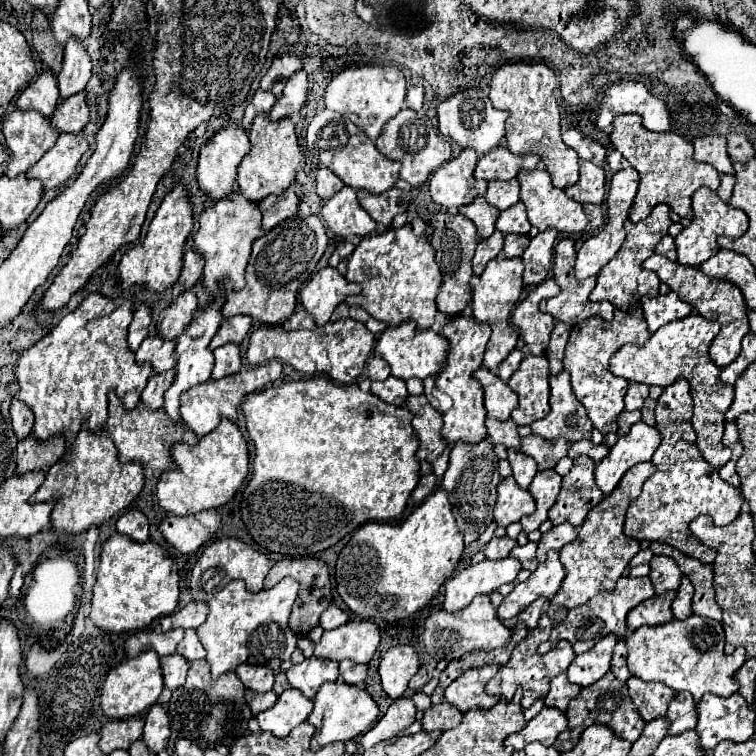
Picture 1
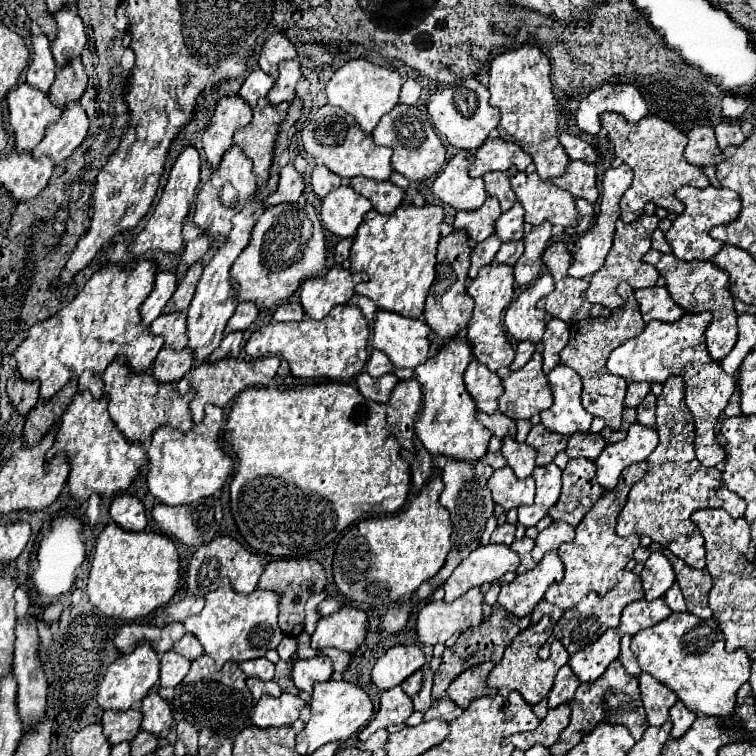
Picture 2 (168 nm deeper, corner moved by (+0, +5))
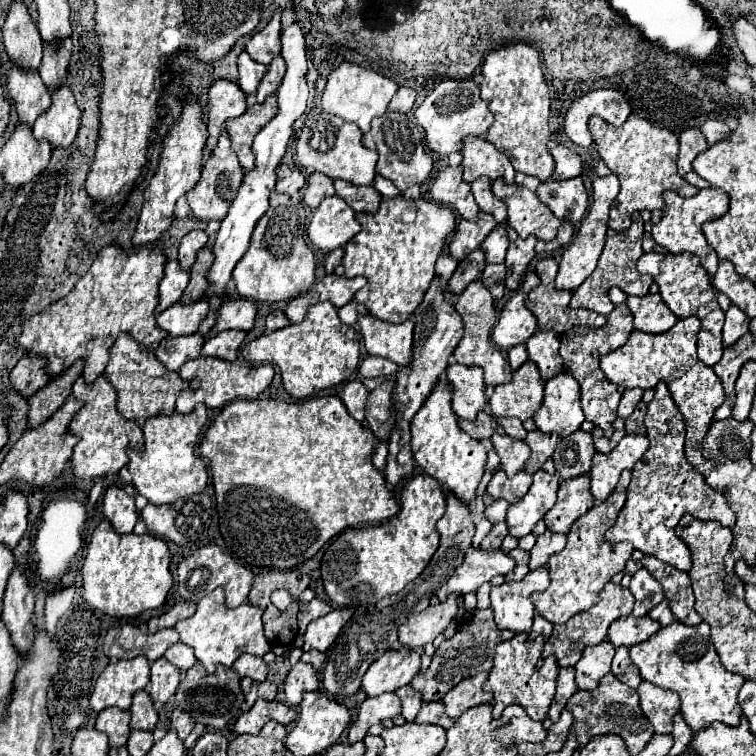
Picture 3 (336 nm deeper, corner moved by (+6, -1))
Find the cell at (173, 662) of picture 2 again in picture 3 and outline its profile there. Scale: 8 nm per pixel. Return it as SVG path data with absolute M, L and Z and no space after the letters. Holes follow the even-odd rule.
M165 658L153 662L149 694L155 702L165 704L177 692L179 682L181 682L181 672L171 662L167 662Z

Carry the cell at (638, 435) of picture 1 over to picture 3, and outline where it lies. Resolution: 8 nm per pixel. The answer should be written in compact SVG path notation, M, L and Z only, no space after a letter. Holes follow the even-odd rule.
M625 434L623 440L609 454L595 454L591 462L591 494L603 502L617 486L623 470L633 470L633 464L647 452L649 440L639 434Z

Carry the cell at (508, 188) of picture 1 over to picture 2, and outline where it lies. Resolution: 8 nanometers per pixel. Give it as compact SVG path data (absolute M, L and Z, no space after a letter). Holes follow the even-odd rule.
M487 172L483 176L485 180L485 190L489 196L495 196L499 202L501 202L501 210L509 210L515 202L517 202L517 196L509 184L509 176L505 172Z

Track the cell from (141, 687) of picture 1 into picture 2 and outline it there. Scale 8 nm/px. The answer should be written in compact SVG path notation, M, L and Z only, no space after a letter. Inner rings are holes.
M141 644L131 654L117 658L109 666L109 670L107 670L107 674L99 686L97 702L105 710L117 710L117 712L129 710L131 706L139 704L157 682L159 682L159 656L149 644Z

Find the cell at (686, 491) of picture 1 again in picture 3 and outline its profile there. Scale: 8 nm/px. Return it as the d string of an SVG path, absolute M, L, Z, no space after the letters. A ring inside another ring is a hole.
M665 382L655 386L655 398L647 406L645 426L649 450L635 464L633 478L627 490L627 502L619 512L615 526L605 532L605 538L609 544L631 542L635 550L641 550L643 554L655 556L661 562L667 562L677 570L687 572L691 568L691 552L675 534L675 526L683 518L683 514L689 512L699 520L715 520L725 528L731 528L735 524L735 514L729 508L725 496L711 490L705 484L705 478L693 466L689 466L683 454L685 422Z

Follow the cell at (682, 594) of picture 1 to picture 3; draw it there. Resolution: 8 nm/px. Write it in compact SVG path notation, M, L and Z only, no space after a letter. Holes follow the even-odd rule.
M661 602L661 604L657 604L655 608L651 608L649 618L655 620L655 622L659 622L661 626L669 626L669 624L677 622L677 618L673 618L673 612L669 610L669 604L667 604L667 602Z

